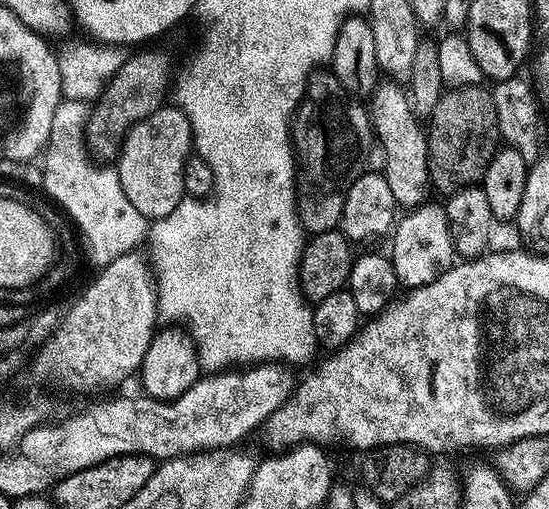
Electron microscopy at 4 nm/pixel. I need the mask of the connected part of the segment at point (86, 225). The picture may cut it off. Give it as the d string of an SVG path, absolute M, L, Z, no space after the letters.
M61 99L55 108L50 138L42 156L42 182L43 193L65 212L81 237L87 239L93 262L103 266L135 251L145 241L150 224L126 197L115 167L101 166L90 159L84 134L89 111L89 105L82 100Z

